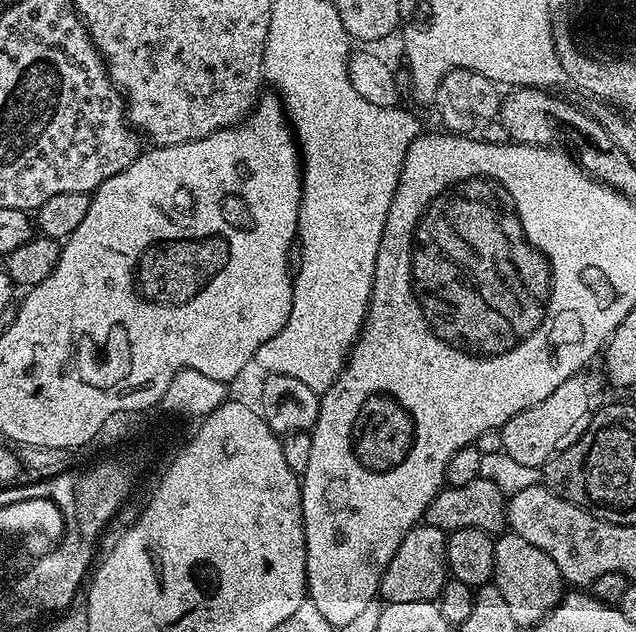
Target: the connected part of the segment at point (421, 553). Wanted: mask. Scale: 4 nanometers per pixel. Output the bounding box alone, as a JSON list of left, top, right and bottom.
[379,525,449,603]

